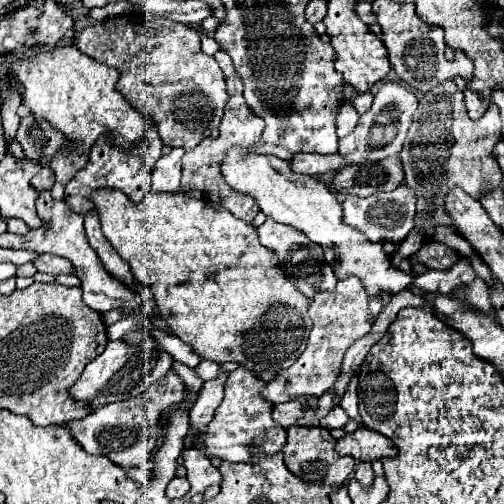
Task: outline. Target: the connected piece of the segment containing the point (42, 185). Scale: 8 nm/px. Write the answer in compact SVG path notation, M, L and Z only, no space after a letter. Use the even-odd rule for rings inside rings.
M43 166L43 168L33 176L33 180L31 180L31 186L33 186L35 190L39 190L39 192L51 190L53 184L55 184L55 174L51 172L49 166Z

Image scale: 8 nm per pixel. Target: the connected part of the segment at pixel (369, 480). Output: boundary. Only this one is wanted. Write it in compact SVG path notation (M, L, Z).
M357 462L357 468L355 468L355 480L363 486L363 488L371 488L373 484L373 470L371 470L371 464L369 462Z

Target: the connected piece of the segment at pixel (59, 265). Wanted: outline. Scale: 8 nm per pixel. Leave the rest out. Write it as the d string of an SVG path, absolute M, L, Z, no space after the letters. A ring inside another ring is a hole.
M39 254L35 260L33 260L33 264L35 264L35 268L39 270L39 272L47 272L47 274L53 274L53 276L57 276L57 274L73 274L75 270L73 270L73 266L67 262L67 260L63 260L63 258L59 258L59 256L53 256L53 254Z

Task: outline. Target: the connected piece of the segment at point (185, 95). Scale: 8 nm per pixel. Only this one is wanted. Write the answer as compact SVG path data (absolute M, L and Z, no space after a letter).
M123 14L87 26L75 46L119 72L115 90L157 126L165 146L191 150L219 126L229 94L219 64L201 52L195 28L155 14Z

